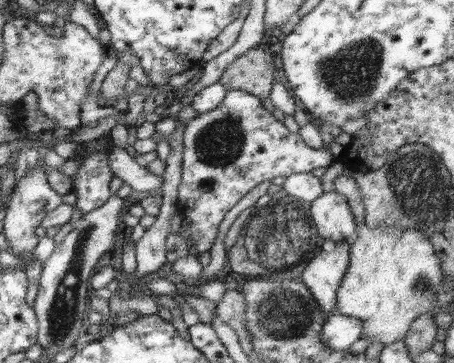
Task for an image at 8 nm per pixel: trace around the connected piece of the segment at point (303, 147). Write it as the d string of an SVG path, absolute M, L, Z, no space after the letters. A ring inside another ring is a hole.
M229 89L227 96L215 110L199 114L185 127L181 162L182 179L178 188L178 211L184 217L185 224L180 229L179 235L183 236L187 243L188 237L191 237L199 254L210 251L227 211L233 205L237 205L245 197L245 193L249 193L253 187L275 177L287 178L294 174L310 173L313 169L327 168L335 161L331 151L327 152L324 148L313 149L299 133L293 135L293 132L287 131L285 125L279 123L267 109L263 109L259 97L241 89Z

